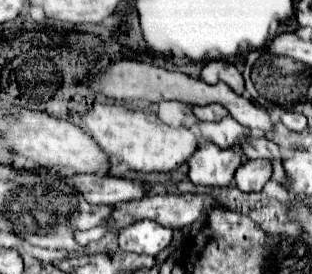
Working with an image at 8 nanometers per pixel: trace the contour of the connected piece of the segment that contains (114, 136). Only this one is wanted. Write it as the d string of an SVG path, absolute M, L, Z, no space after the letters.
M96 103L92 109L80 115L78 123L86 127L88 135L102 147L110 161L124 163L132 171L172 171L186 159L190 159L194 147L198 145L198 139L190 129L170 127L160 121L156 113L130 111L124 105Z

